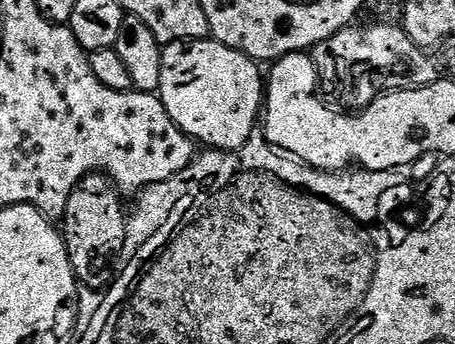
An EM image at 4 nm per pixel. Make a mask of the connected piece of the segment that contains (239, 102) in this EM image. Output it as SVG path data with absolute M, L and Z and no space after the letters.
M184 39L162 46L163 73L159 98L171 121L198 144L219 151L238 151L255 134L263 111L263 71L243 53L216 39Z

